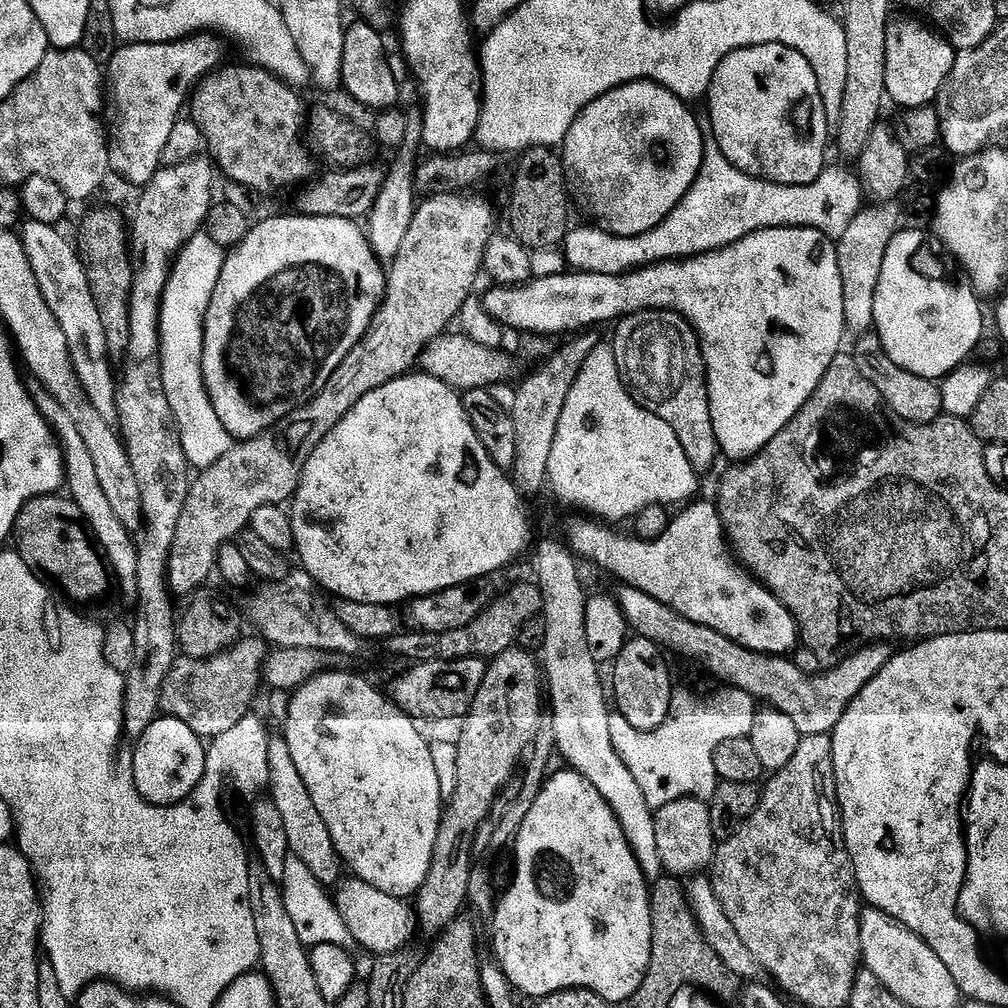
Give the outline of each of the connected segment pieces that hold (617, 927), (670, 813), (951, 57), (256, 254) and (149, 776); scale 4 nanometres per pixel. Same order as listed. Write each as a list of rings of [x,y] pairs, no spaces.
[[[563,770],[556,777],[554,775],[545,783],[537,801],[527,814],[523,822],[523,835],[515,836],[514,849],[516,848],[516,877],[508,888],[508,893],[499,897],[492,916],[492,944],[496,947],[495,959],[517,993],[525,992],[528,996],[545,998],[556,992],[569,990],[583,990],[600,996],[609,1006],[623,1005],[631,1000],[638,990],[638,986],[644,980],[646,970],[650,966],[650,954],[652,953],[652,923],[650,922],[650,891],[649,881],[640,868],[640,863],[630,850],[626,842],[626,834],[618,822],[618,818],[612,812],[612,808],[598,794],[598,790],[589,780],[584,780],[578,773],[571,770]]]
[[[695,797],[680,798],[655,811],[654,818],[659,862],[667,875],[686,880],[711,867],[718,841],[713,838],[710,812],[705,801]]]
[[[893,19],[886,30],[886,96],[900,110],[929,107],[942,90],[958,55],[943,36],[912,20]]]
[[[272,216],[253,227],[243,241],[223,257],[221,277],[214,289],[213,300],[204,320],[204,353],[202,354],[202,374],[209,401],[221,420],[222,426],[237,441],[249,440],[267,432],[275,424],[287,421],[291,412],[296,412],[304,404],[309,404],[319,392],[324,391],[326,382],[341,366],[343,360],[361,338],[384,300],[386,272],[377,259],[369,243],[365,229],[355,220],[346,218],[318,218],[317,216]]]
[[[161,715],[146,727],[144,733],[135,741],[136,749],[132,752],[132,768],[130,775],[136,792],[147,804],[155,804],[157,808],[171,808],[174,804],[183,804],[189,794],[198,786],[198,782],[206,770],[206,744],[201,737],[190,730],[184,722],[178,722],[173,716]]]

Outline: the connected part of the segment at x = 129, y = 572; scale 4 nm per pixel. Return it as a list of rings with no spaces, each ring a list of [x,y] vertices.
[[[43,390],[32,392],[32,401],[38,406],[38,410],[46,418],[46,422],[56,434],[56,439],[60,442],[60,447],[64,450],[64,475],[66,477],[66,492],[73,502],[78,506],[78,510],[88,523],[88,531],[98,542],[101,552],[105,556],[108,567],[112,571],[113,579],[117,591],[121,597],[128,600],[133,599],[137,592],[136,573],[138,567],[137,549],[134,544],[133,533],[118,520],[114,514],[113,507],[106,499],[106,490],[102,490],[102,482],[98,482],[98,472],[94,470],[94,458],[90,458],[90,450],[86,450],[86,442],[82,442],[82,437],[78,434],[74,422],[70,422],[70,417],[58,406],[56,399]]]

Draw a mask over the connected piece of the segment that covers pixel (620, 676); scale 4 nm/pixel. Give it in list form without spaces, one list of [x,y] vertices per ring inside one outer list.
[[[633,635],[624,644],[622,651],[616,655],[610,680],[610,692],[616,695],[614,708],[619,715],[626,718],[630,726],[640,732],[650,732],[666,720],[670,710],[671,698],[674,691],[672,676],[668,673],[668,664],[665,653],[654,642],[646,638]]]

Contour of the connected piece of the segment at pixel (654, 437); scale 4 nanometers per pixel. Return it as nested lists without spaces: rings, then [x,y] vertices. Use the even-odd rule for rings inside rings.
[[[593,347],[588,353],[590,362],[585,362],[570,394],[566,398],[566,406],[562,406],[562,418],[558,418],[558,430],[554,434],[554,444],[548,455],[548,471],[546,480],[551,489],[568,490],[574,484],[582,484],[587,491],[614,491],[614,494],[606,496],[614,500],[614,506],[618,508],[620,500],[620,512],[625,512],[629,518],[635,518],[643,508],[651,504],[680,504],[693,499],[692,491],[696,488],[697,477],[688,460],[684,456],[684,450],[678,442],[672,428],[666,426],[657,416],[651,416],[645,408],[640,407],[631,396],[628,395],[624,383],[616,369],[616,359],[611,347]],[[558,472],[585,472],[578,474],[584,478],[574,478],[576,474],[564,474],[558,476]]]

